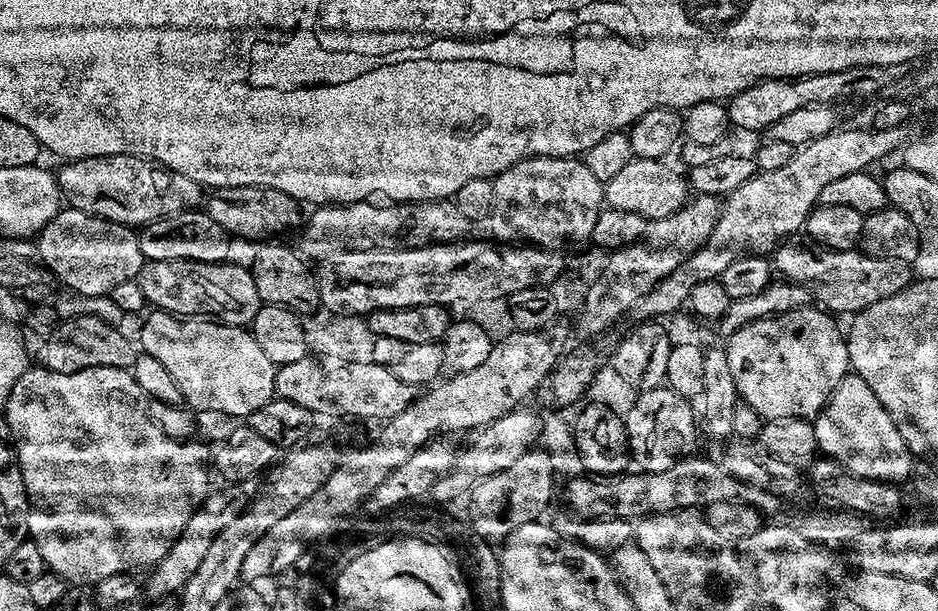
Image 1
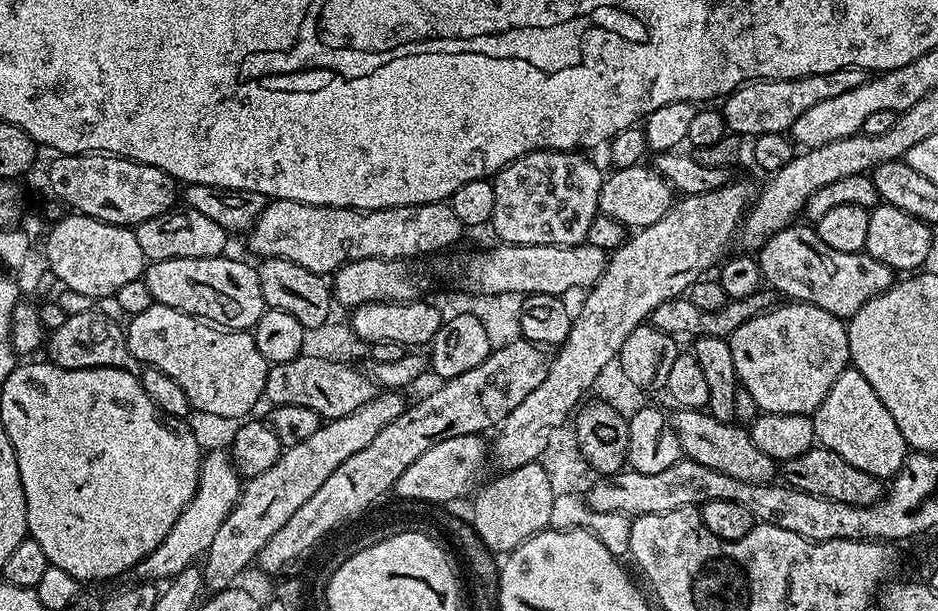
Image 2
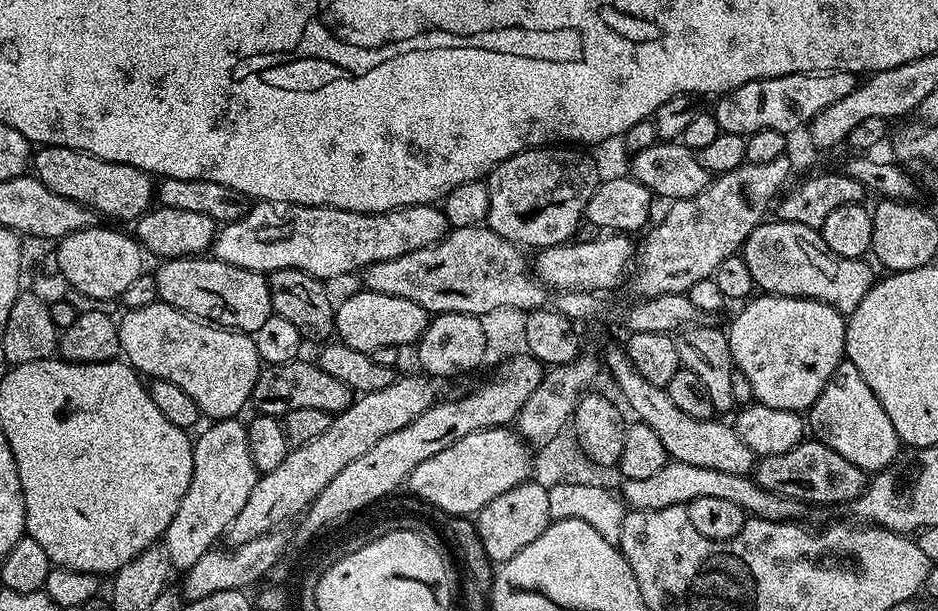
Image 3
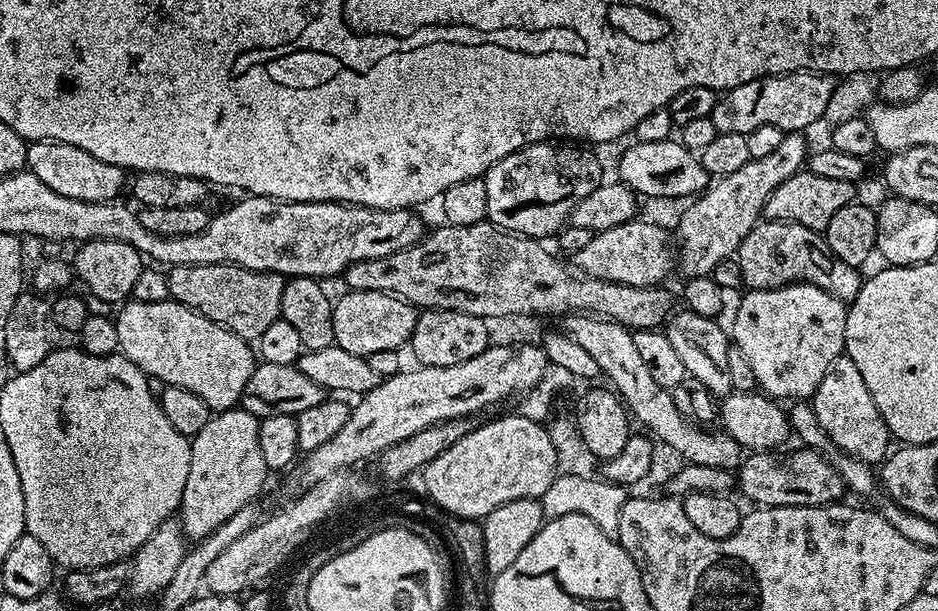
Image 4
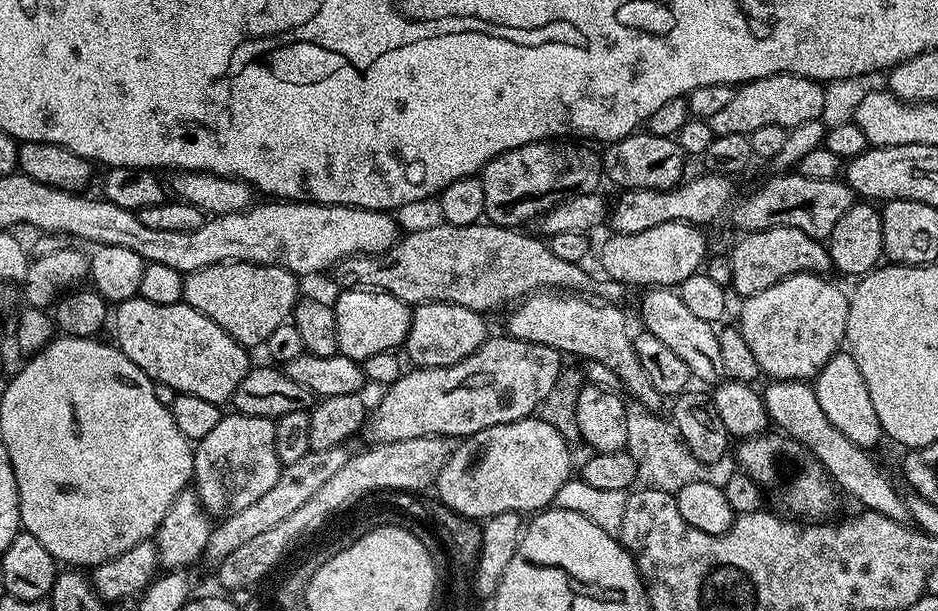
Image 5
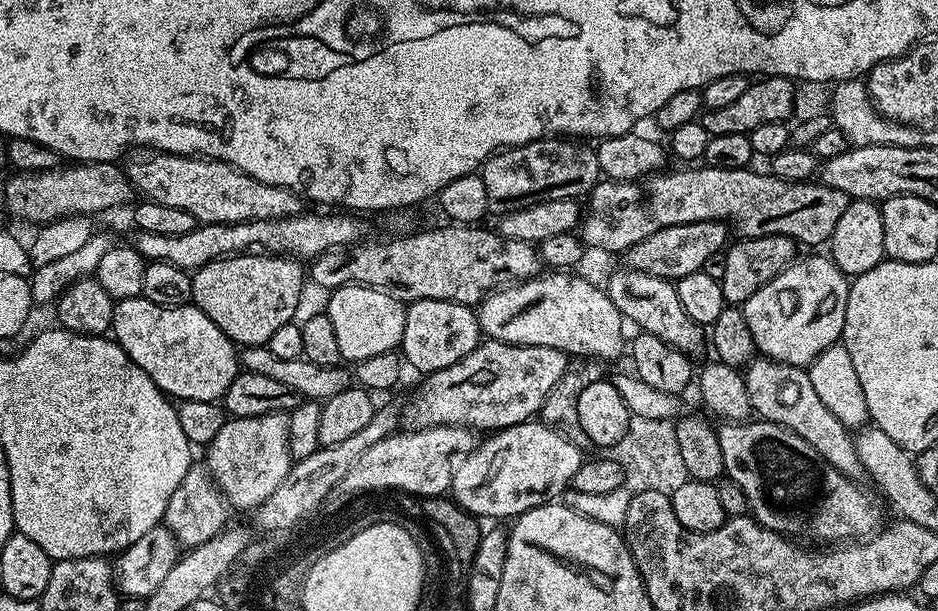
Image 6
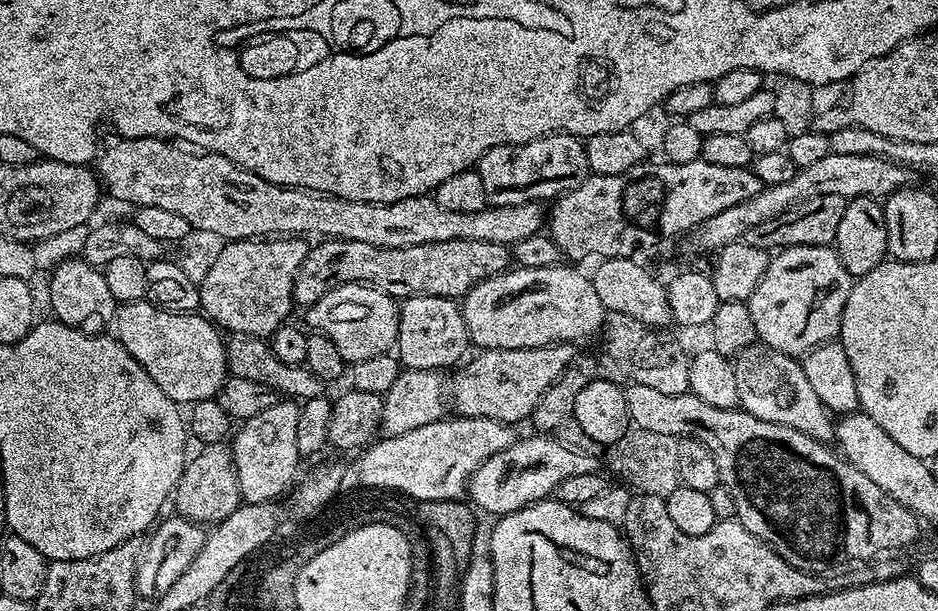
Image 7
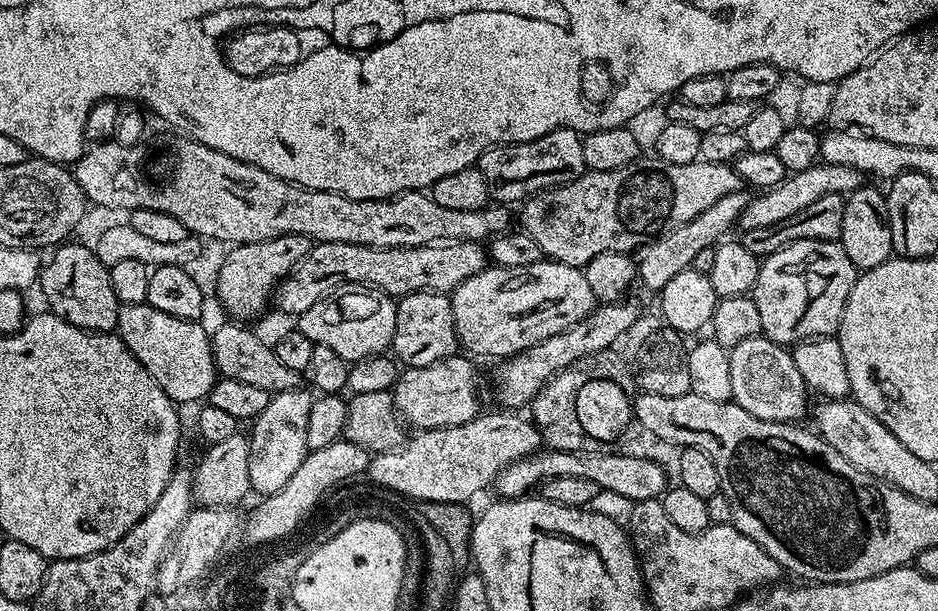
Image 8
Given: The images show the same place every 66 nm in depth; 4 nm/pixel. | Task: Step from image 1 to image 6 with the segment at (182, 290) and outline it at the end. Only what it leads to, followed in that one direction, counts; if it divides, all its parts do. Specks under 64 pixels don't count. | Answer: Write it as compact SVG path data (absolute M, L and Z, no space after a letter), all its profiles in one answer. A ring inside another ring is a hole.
M237 254L222 256L219 260L211 260L195 269L192 278L192 303L222 334L226 334L233 344L244 348L259 348L267 345L269 338L281 326L293 323L297 319L296 311L300 308L300 295L306 284L306 268L299 259L291 256L274 256L271 254Z

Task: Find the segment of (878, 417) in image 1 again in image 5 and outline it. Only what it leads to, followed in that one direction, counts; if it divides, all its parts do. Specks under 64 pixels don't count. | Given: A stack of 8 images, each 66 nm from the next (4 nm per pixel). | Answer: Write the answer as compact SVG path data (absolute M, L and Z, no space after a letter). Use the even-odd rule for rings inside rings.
M846 350L836 352L814 377L814 387L818 406L822 406L822 411L825 412L826 418L830 418L830 423L842 430L842 434L846 434L846 438L850 438L854 446L875 449L874 446L882 440L884 431L878 422L878 413L874 411L870 390L866 390L862 370L858 370L858 362L854 362L851 354Z

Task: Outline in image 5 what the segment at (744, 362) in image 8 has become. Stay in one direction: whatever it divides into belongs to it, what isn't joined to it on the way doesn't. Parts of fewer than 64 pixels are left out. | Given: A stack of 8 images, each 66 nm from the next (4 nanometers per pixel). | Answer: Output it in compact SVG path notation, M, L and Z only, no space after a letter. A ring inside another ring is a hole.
M772 380L762 388L762 395L771 423L783 435L801 444L820 463L827 479L831 480L841 493L844 491L846 495L853 496L860 503L861 509L877 512L886 518L894 518L894 522L899 524L909 523L907 499L896 493L895 486L888 481L887 474L876 465L869 449L854 446L854 442L850 442L850 438L846 438L842 430L830 423L830 418L826 418L822 406L818 406L816 390L811 383L802 380Z

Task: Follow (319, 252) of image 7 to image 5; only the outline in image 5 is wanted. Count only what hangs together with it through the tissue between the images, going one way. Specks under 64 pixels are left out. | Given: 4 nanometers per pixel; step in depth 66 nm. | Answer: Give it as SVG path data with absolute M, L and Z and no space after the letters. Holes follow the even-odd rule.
M436 222L433 228L420 228L417 232L401 235L396 244L390 250L386 250L382 254L374 254L373 256L347 256L344 260L340 260L331 269L330 275L337 280L344 290L351 290L354 288L362 288L366 292L385 292L394 298L398 298L402 303L409 306L418 304L429 304L437 300L438 302L450 302L454 306L466 306L466 310L474 310L481 314L489 314L495 308L500 308L503 304L507 306L515 305L517 302L524 299L525 296L531 296L533 293L539 293L545 290L563 290L565 293L584 294L589 290L592 280L588 277L587 267L575 264L574 262L565 262L562 258L558 258L556 254L549 250L547 243L539 235L527 236L524 230L517 230L514 228L502 228L499 224L491 222L481 222L479 224L471 224L470 226L454 226L453 224L446 224L443 222Z

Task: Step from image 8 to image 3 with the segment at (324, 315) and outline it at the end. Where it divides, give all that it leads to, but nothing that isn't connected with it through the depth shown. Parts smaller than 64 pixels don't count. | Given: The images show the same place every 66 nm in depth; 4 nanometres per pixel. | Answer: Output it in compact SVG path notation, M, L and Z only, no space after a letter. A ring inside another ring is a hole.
M359 291L353 296L346 297L341 304L339 302L335 305L334 332L339 343L369 354L382 346L403 349L404 344L415 345L420 335L428 329L430 313L422 306L418 306L418 302L410 302L401 296Z

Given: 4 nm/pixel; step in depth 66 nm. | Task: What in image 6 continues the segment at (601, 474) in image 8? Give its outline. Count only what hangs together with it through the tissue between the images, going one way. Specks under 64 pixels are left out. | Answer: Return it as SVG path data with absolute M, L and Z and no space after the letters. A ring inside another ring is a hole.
M541 422L515 424L493 431L477 443L476 449L464 459L452 479L451 499L455 500L477 518L484 516L509 516L515 518L523 512L543 504L553 503L571 485L582 463L582 449L572 445L560 432Z

